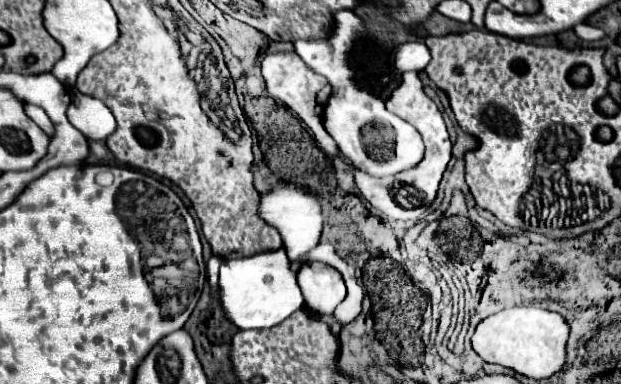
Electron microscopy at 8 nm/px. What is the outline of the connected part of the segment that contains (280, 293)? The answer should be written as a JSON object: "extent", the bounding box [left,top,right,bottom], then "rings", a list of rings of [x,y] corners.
{"extent":[220,248,304,330],"rings":[[[284,248],[264,250],[250,258],[224,260],[220,266],[220,306],[238,330],[264,330],[284,322],[304,306],[296,274],[290,268]]]}

